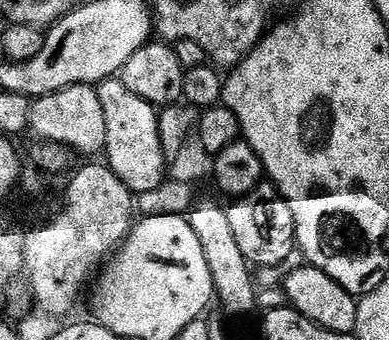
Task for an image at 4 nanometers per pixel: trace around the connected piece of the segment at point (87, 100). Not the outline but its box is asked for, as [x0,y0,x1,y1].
[28,85,107,154]

